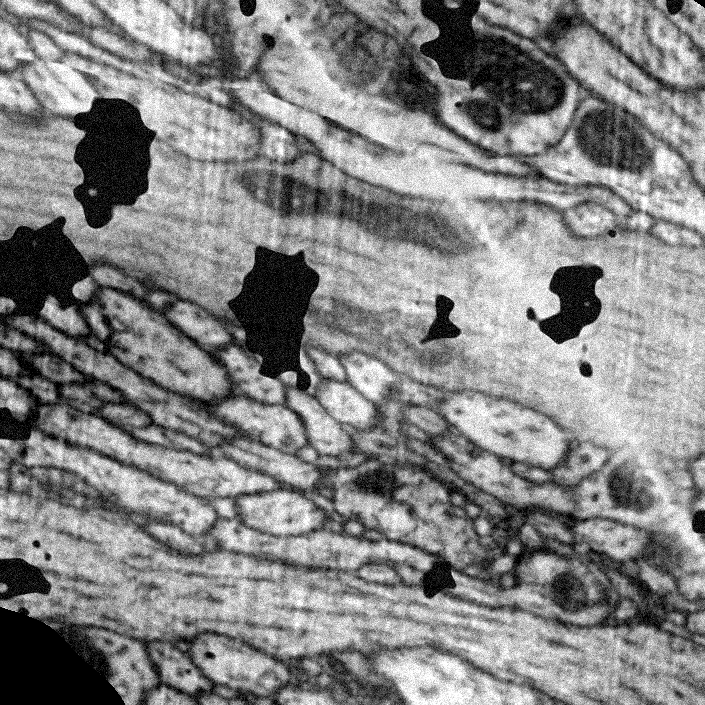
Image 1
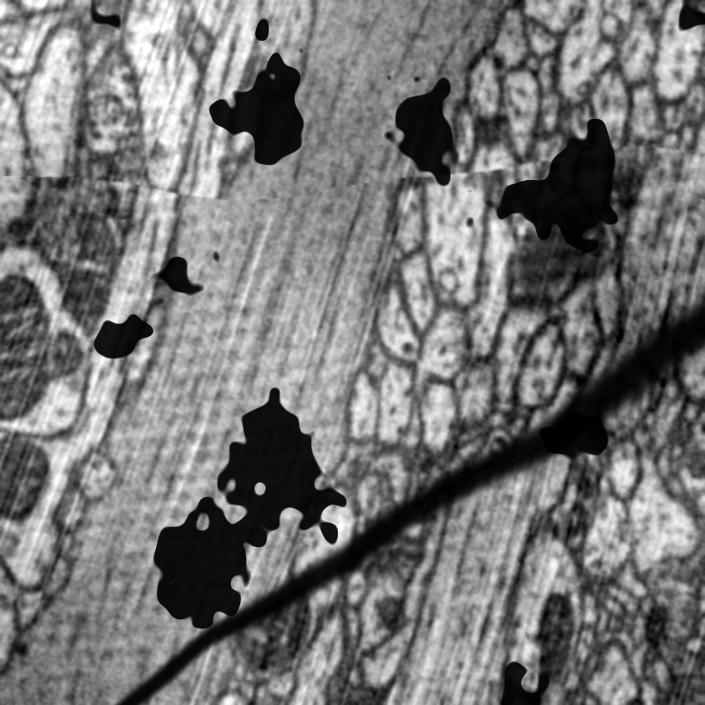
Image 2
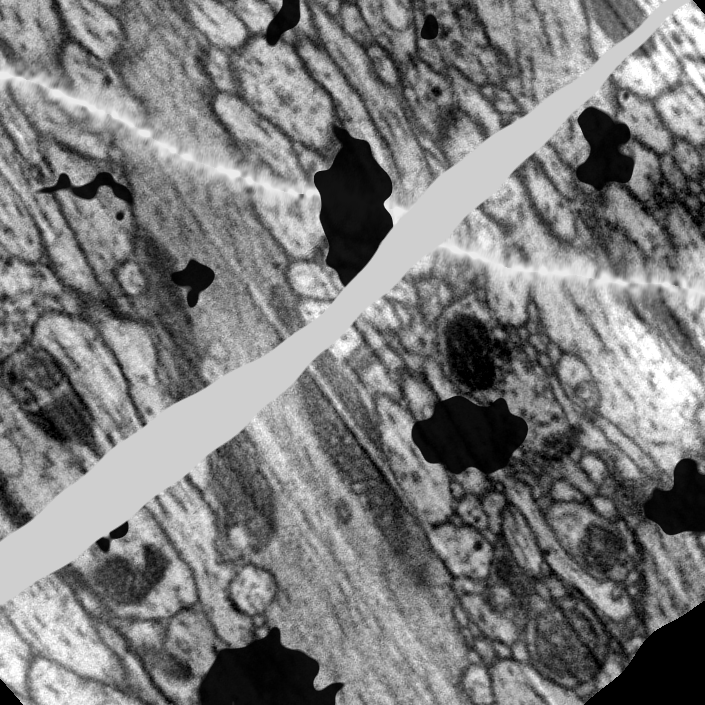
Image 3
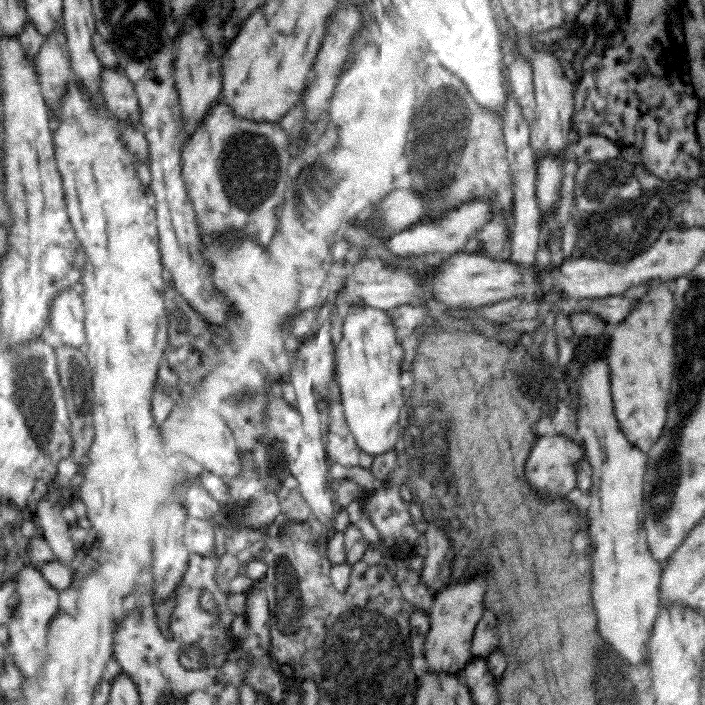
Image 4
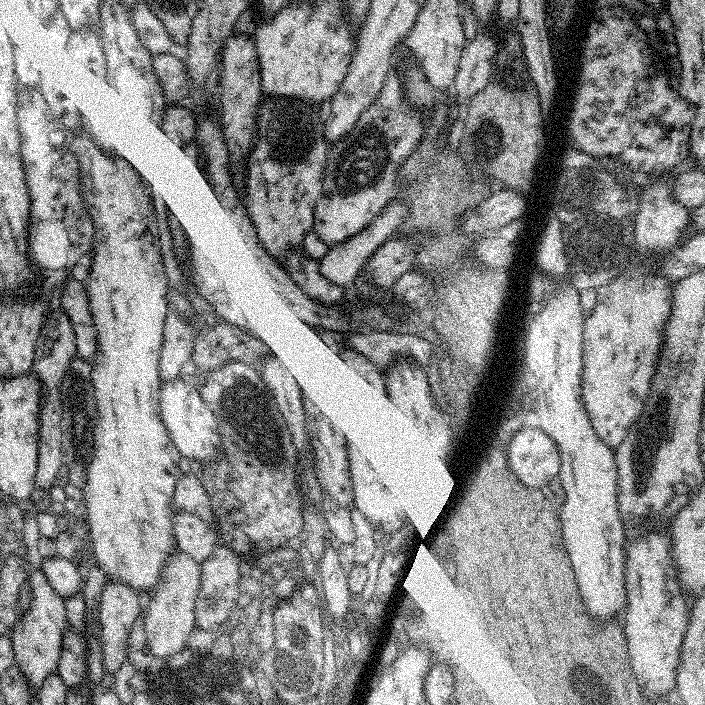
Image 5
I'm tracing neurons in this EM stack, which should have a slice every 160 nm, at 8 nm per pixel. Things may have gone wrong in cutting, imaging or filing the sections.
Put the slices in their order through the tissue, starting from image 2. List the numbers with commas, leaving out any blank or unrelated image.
2, 1, 3, 5, 4

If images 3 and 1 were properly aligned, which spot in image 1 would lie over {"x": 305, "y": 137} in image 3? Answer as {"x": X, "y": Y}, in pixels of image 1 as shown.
{"x": 162, "y": 328}

